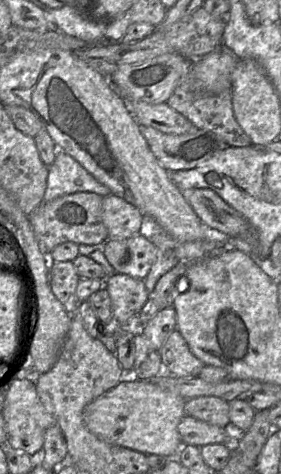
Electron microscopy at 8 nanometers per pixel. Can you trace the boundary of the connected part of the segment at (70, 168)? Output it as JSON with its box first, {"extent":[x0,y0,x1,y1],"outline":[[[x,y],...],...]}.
{"extent":[42,149,111,204],"outline":[[[58,149],[54,162],[49,166],[42,203],[46,204],[58,197],[77,192],[91,192],[102,197],[111,194],[108,187],[100,183],[74,158]]]}

